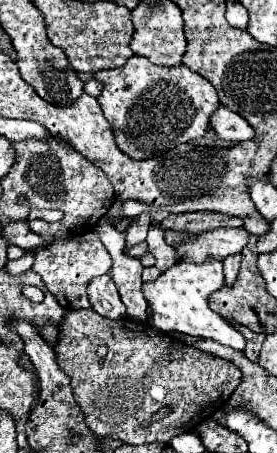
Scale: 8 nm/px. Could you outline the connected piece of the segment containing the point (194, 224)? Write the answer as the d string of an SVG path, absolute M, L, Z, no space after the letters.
M187 212L187 214L169 214L161 220L161 230L183 230L183 232L207 232L215 228L235 228L243 226L243 220L231 218L219 212Z

